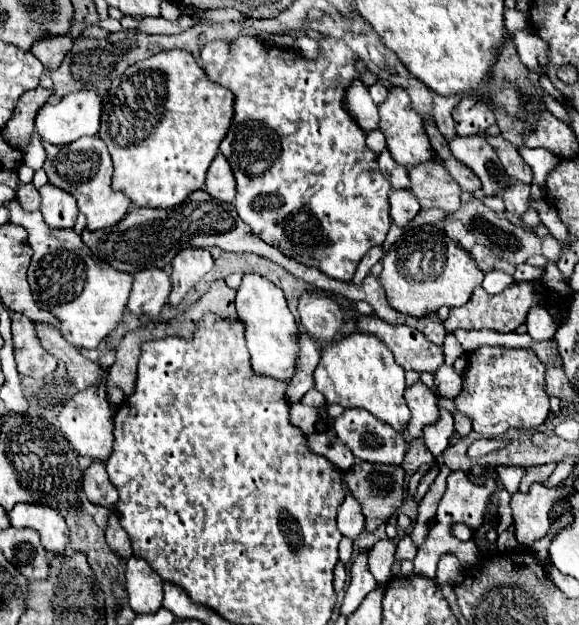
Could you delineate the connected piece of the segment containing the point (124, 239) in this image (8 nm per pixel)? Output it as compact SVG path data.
M197 190L193 192L183 204L173 206L169 210L153 210L153 208L131 208L127 212L127 216L117 222L115 226L109 226L109 230L83 230L81 234L83 242L93 250L95 256L99 256L101 260L109 262L113 268L121 270L121 272L139 272L139 270L147 270L147 268L165 268L171 264L171 260L177 256L177 252L185 250L185 248L221 248L221 250L229 250L229 252L253 252L259 256L265 256L267 260L283 266L287 272L291 272L295 278L301 278L325 292L333 292L333 294L341 294L345 296L349 302L357 302L357 300L365 300L367 304L373 306L373 310L377 312L377 316L389 324L409 324L413 328L417 328L419 332L423 332L433 344L443 344L443 338L447 334L443 320L433 312L427 314L423 318L413 318L407 314L401 314L399 310L395 310L387 296L385 290L381 288L381 282L377 276L367 274L367 278L361 284L353 284L353 282L339 282L333 280L309 266L299 264L297 260L285 256L281 250L277 250L275 246L263 242L261 238L257 238L249 226L245 226L245 222L237 216L235 208L231 204L221 204L215 198L211 198L207 192Z

